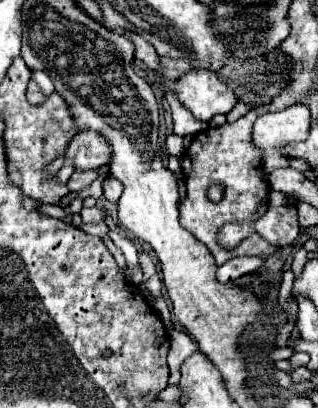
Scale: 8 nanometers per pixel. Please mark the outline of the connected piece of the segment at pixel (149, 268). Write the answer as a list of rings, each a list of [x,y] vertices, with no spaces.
[[[143,250],[139,252],[139,264],[143,268],[143,276],[145,278],[149,278],[149,276],[155,274],[155,262],[153,262],[153,258],[147,252],[143,252]]]

